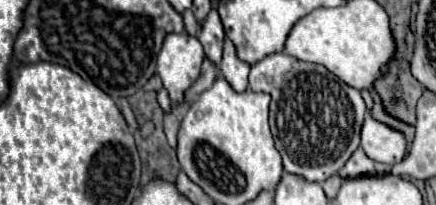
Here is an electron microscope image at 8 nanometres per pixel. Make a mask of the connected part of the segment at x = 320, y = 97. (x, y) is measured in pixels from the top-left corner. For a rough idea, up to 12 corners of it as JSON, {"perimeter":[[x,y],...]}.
{"perimeter":[[224,43],[234,91],[272,95],[284,169],[324,183],[360,145],[366,103],[326,67]]}

